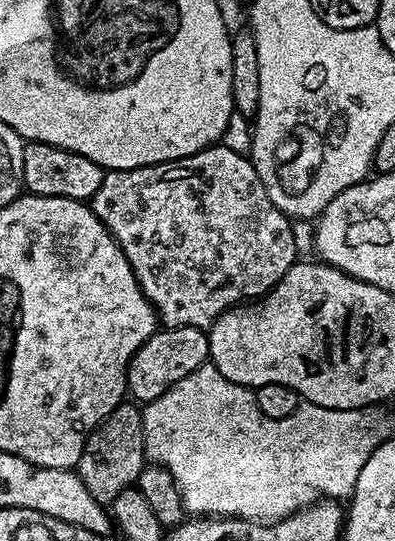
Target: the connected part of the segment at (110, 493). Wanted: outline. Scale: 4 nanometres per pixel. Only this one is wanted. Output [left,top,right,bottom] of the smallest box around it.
[75,404,147,507]

